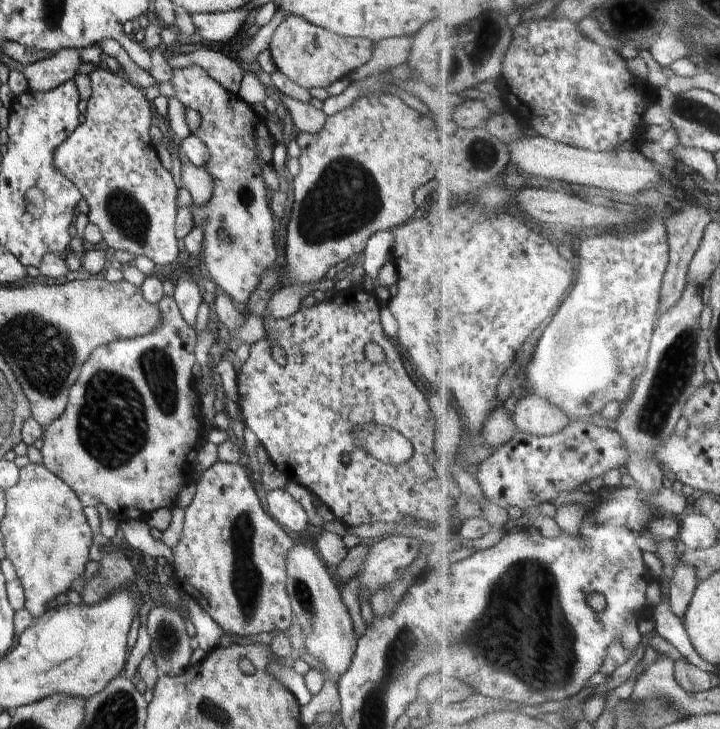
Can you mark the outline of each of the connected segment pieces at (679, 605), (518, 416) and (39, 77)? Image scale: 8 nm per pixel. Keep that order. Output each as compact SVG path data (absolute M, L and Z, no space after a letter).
M681 560L675 577L672 578L669 592L672 609L680 619L687 616L700 584L697 569Z
M528 395L517 402L513 418L518 432L532 435L553 436L572 422L559 405L548 398L535 395Z
M61 49L51 58L26 65L20 71L29 91L47 92L74 78L81 63L76 49Z

